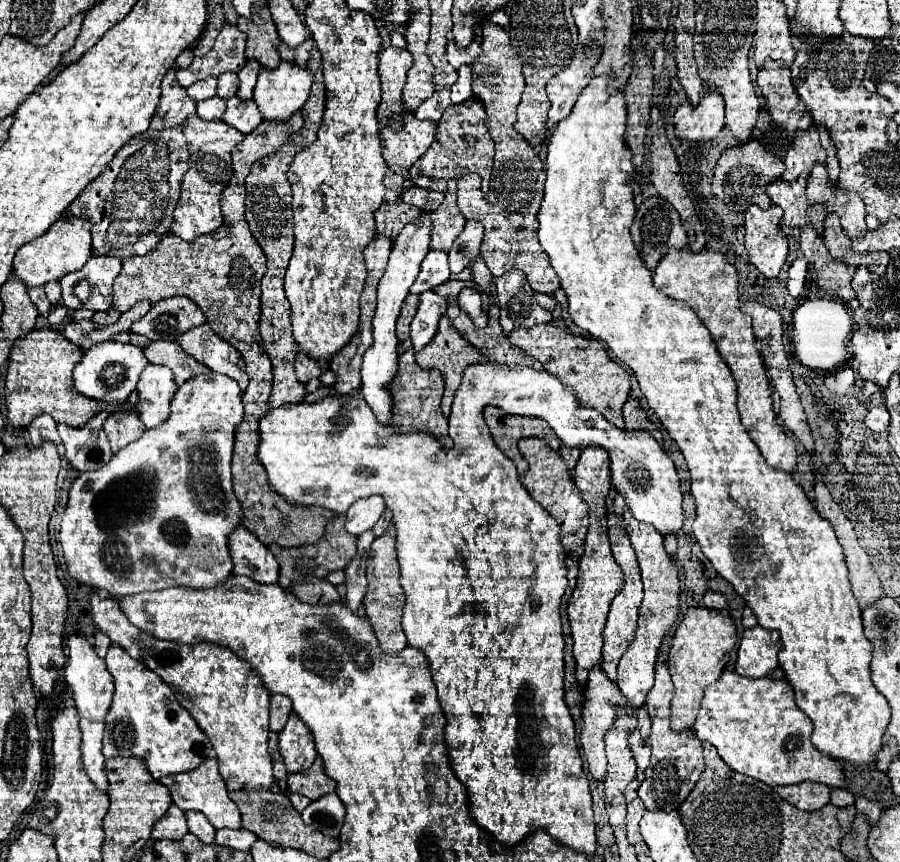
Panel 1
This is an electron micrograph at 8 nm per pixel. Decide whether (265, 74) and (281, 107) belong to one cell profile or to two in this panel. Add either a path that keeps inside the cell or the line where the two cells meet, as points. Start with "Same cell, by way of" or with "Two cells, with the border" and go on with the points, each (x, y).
Same cell, by way of (266, 94), (277, 96)

